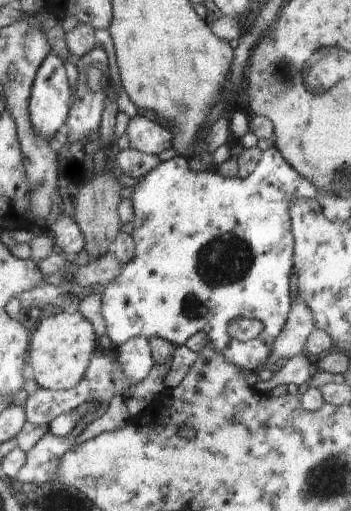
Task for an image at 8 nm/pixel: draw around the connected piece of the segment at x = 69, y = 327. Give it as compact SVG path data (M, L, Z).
M59 310L56 315L40 319L39 327L33 335L29 364L34 368L36 381L41 388L72 390L85 381L98 347L99 334L86 315L81 311L70 315Z

